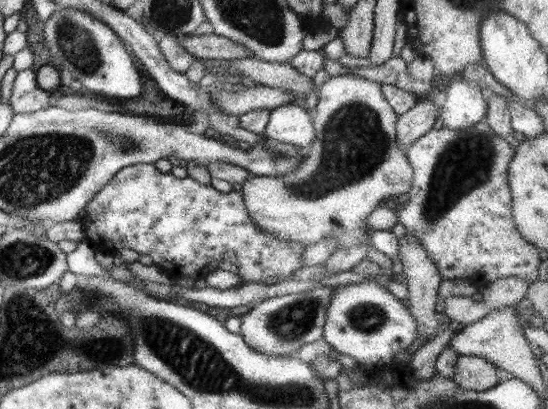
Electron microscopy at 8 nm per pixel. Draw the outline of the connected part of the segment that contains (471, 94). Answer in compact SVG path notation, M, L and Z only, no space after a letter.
M461 75L451 77L444 98L438 107L438 118L443 121L442 126L451 131L470 128L480 122L487 112L481 86L475 86L473 82L461 78Z

